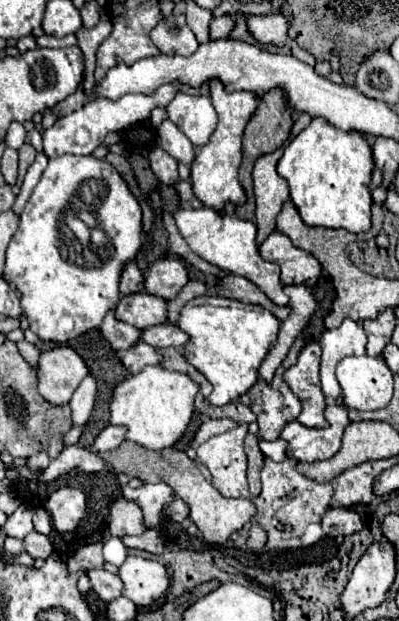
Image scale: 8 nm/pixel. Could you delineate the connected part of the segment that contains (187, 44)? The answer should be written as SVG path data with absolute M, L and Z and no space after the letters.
M185 16L163 18L153 28L151 40L167 56L191 56L199 48L199 42L195 34L189 30Z

